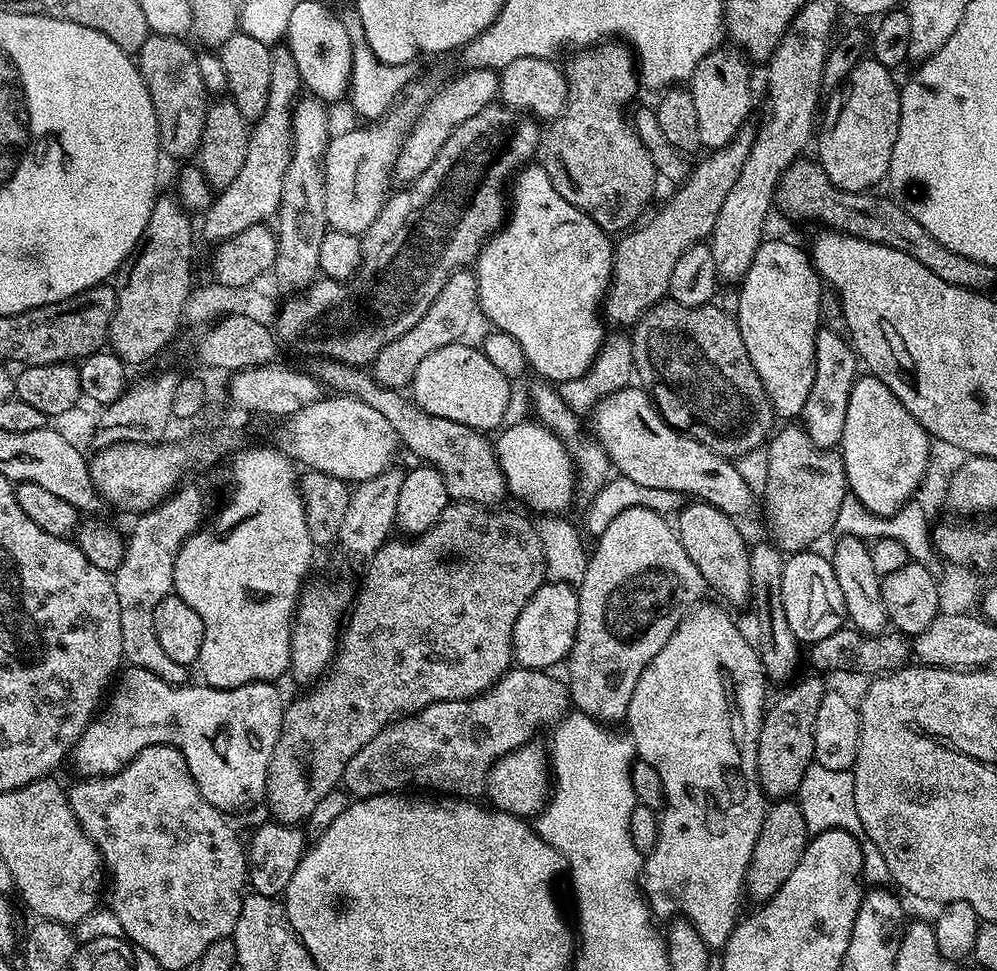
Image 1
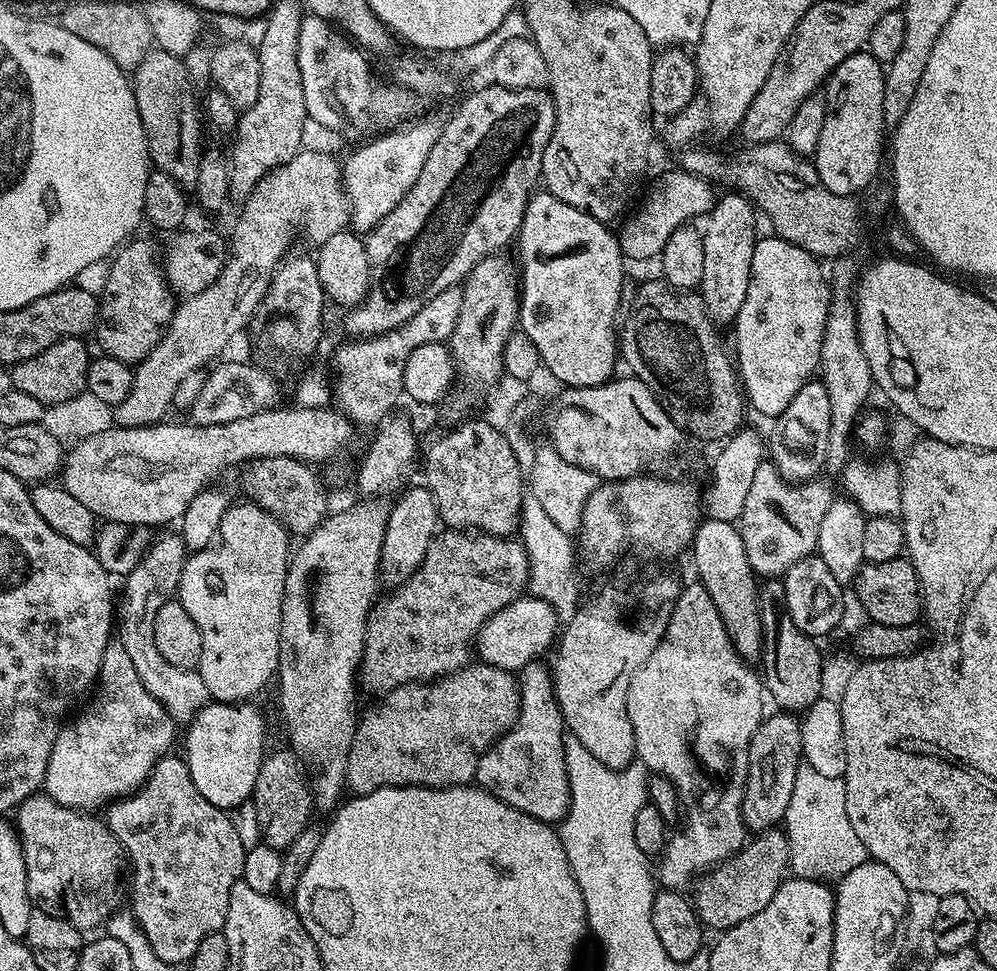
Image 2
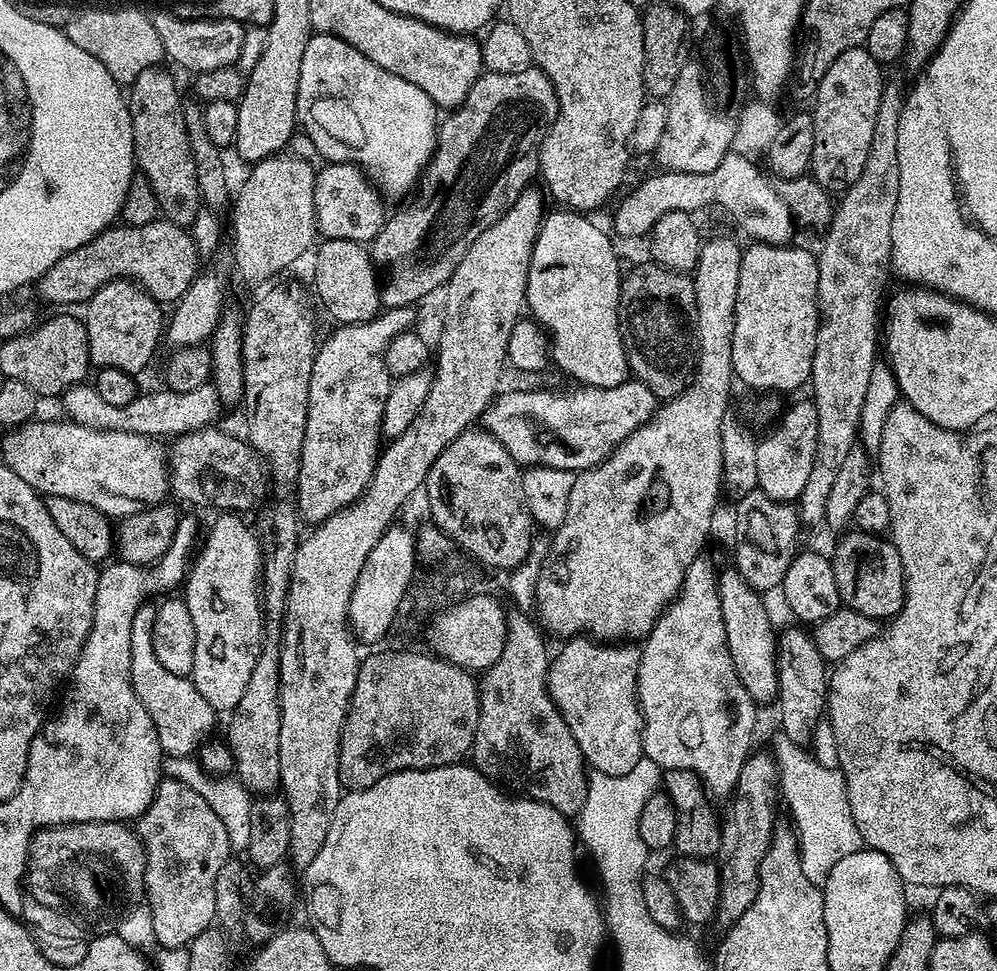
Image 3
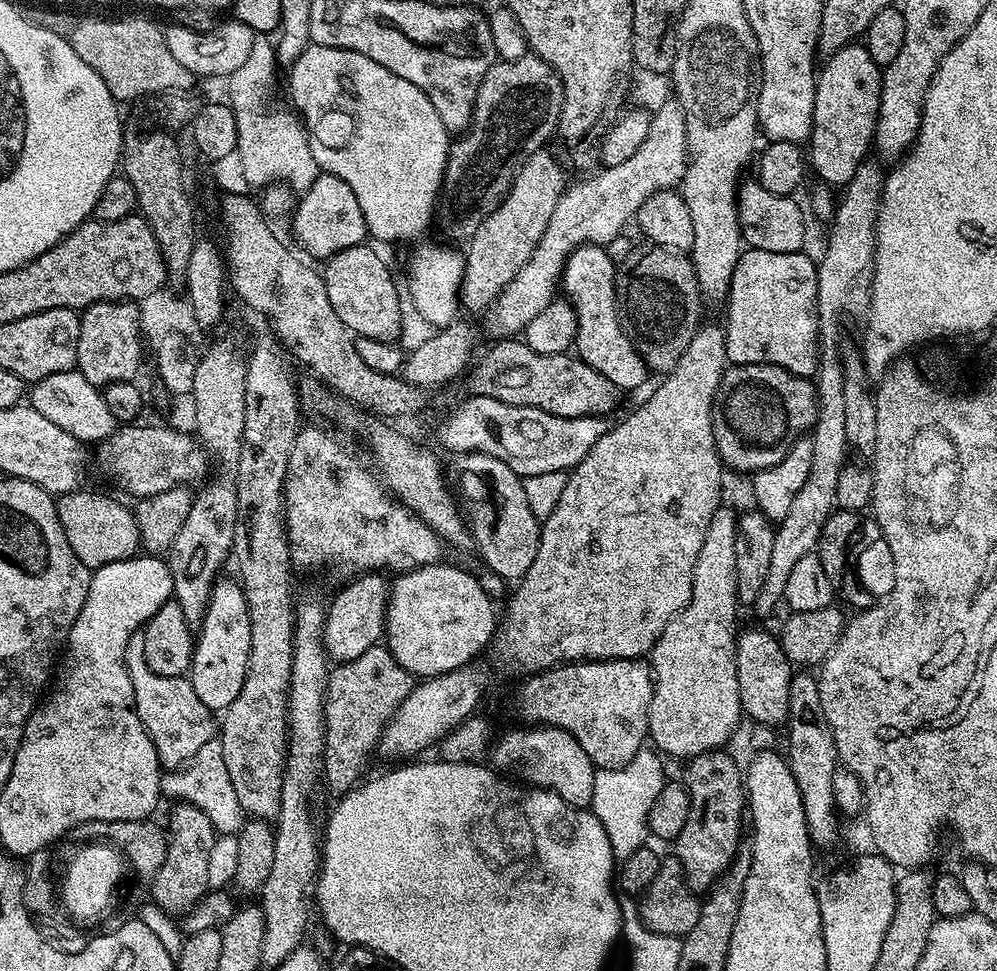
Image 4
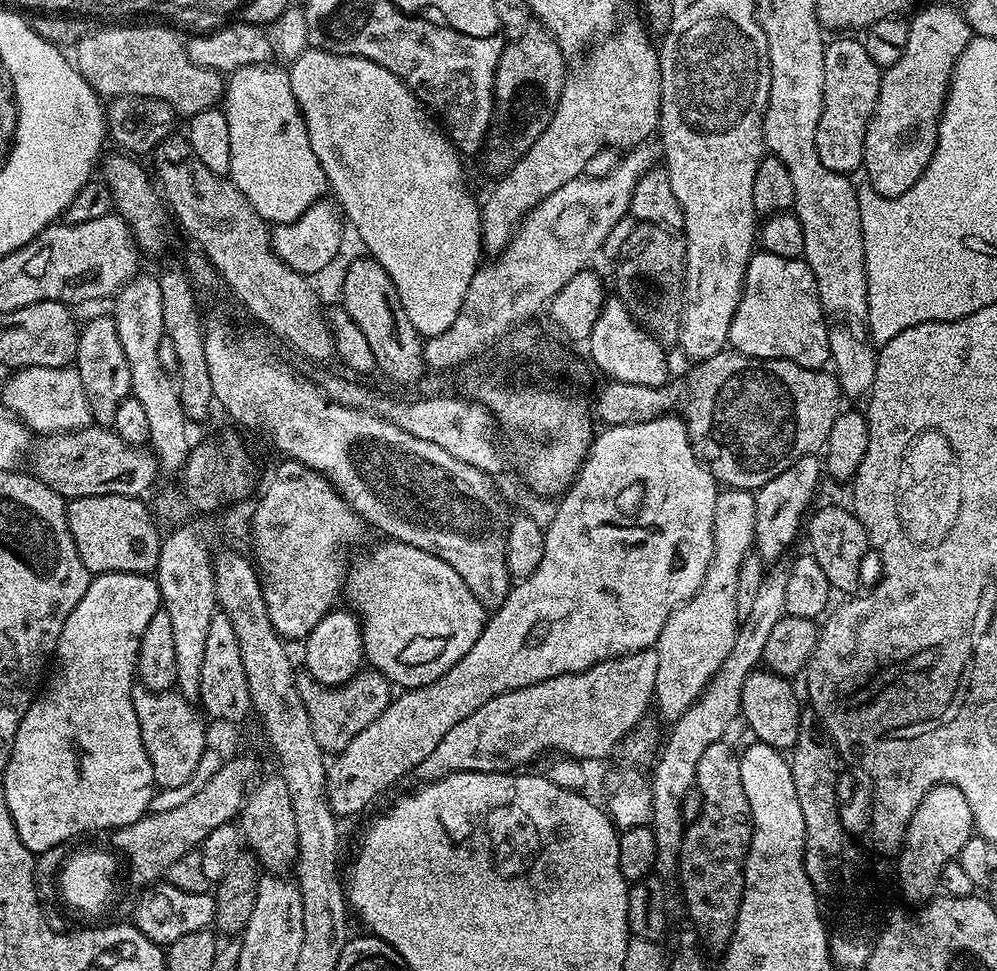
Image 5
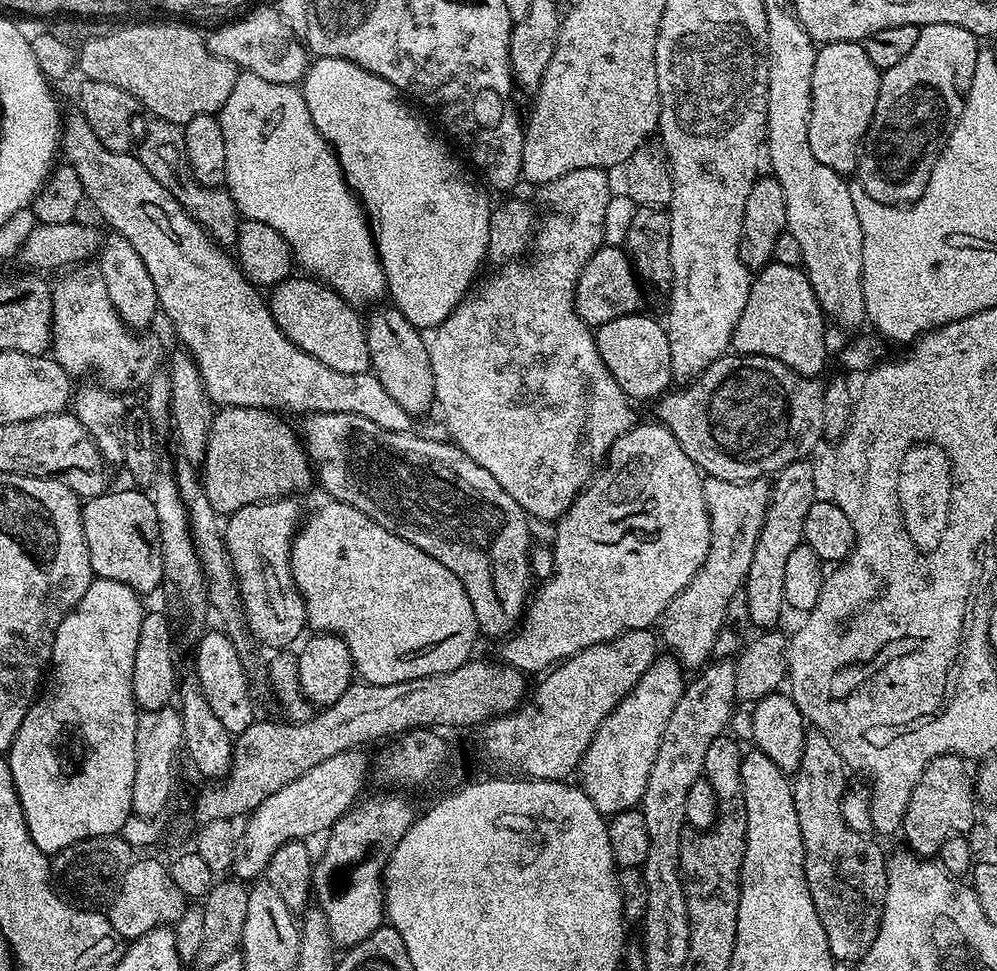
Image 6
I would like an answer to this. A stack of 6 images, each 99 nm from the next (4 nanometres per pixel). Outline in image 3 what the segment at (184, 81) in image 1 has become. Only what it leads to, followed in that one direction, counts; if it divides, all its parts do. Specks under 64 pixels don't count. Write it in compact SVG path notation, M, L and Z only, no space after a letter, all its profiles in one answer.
M153 66L142 70L138 78L133 80L126 96L128 113L132 119L134 134L134 161L139 175L144 176L156 195L156 206L159 215L171 224L190 226L194 218L202 211L202 201L198 190L198 170L194 170L194 154L190 154L190 134L186 130L184 117L184 100L180 96L180 88L176 80L164 69L164 66Z

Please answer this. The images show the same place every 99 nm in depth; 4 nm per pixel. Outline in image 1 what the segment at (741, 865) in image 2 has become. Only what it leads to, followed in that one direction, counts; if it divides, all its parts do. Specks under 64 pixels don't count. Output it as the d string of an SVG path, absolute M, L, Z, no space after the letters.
M780 798L769 803L760 837L754 846L752 865L748 868L747 895L753 896L757 900L756 902L772 899L772 895L780 889L782 882L786 882L786 878L790 878L794 866L798 866L809 839L810 833L806 819L803 818L802 810L795 799Z

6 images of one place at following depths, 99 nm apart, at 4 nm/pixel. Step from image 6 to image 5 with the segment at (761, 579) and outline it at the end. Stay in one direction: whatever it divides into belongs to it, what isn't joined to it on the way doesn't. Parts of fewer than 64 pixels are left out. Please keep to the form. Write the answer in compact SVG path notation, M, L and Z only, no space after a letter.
M819 455L803 456L789 468L782 470L782 474L778 474L778 478L770 478L770 482L755 489L754 534L756 539L754 552L762 561L779 561L776 559L795 542L796 535L799 532L801 535L802 521L809 511L808 503L811 502L812 491L815 490L820 480L820 472L822 476L822 460Z

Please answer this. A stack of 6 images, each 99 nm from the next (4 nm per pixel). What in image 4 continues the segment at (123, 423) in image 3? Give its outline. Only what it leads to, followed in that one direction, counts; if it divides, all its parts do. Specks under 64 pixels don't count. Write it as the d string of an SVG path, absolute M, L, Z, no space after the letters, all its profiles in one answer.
M75 370L50 374L50 378L35 381L30 388L30 403L34 410L38 410L38 414L44 415L49 422L54 422L54 426L62 426L62 430L74 434L74 438L88 446L108 439L118 427L114 414L110 414L106 407L103 391L86 382L83 374Z

